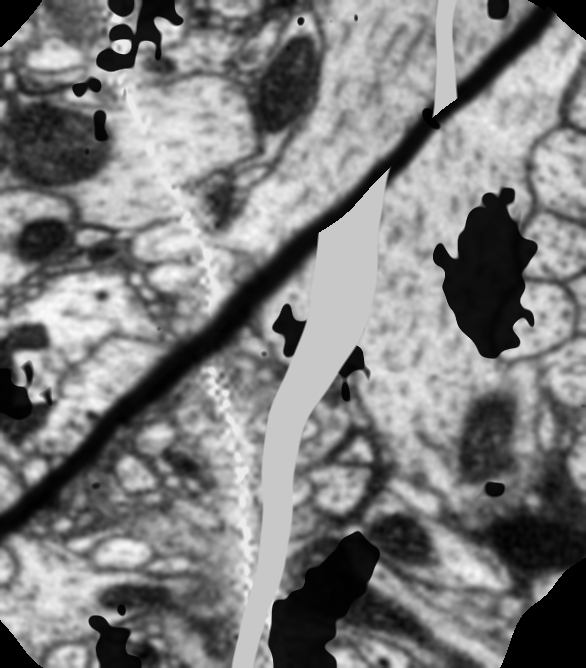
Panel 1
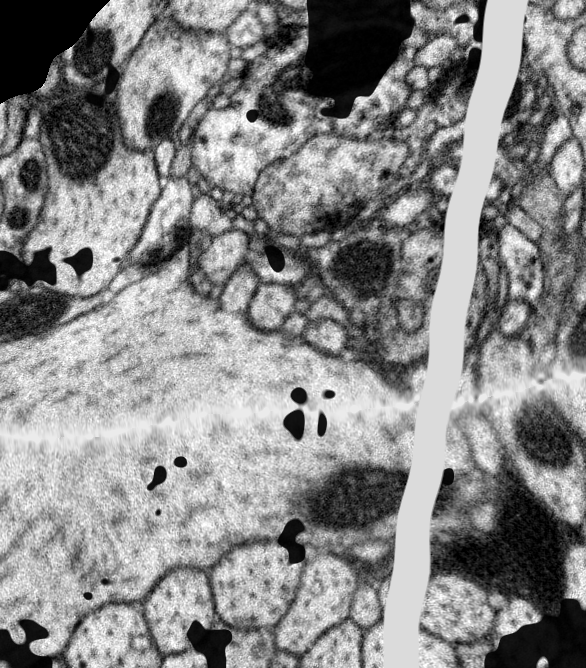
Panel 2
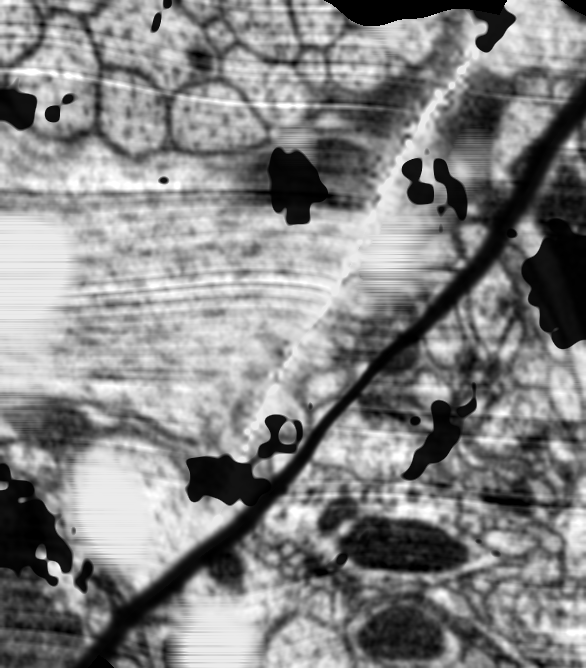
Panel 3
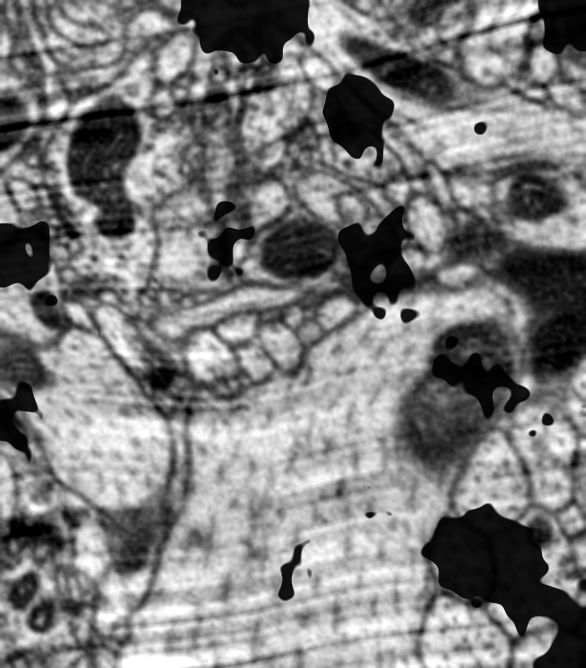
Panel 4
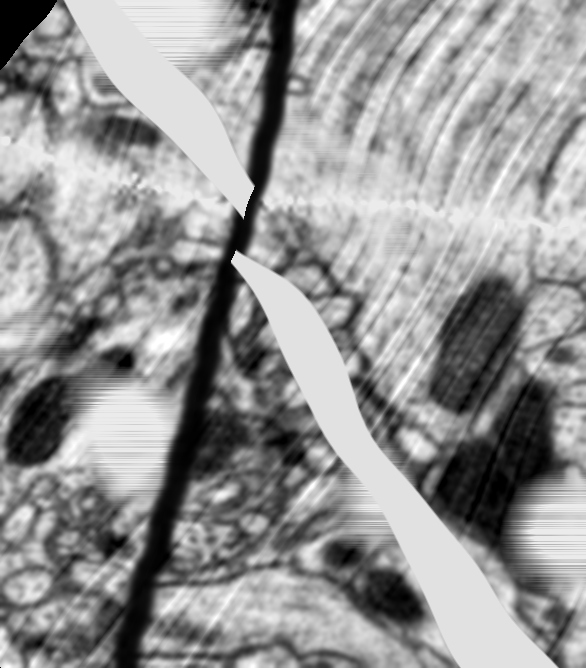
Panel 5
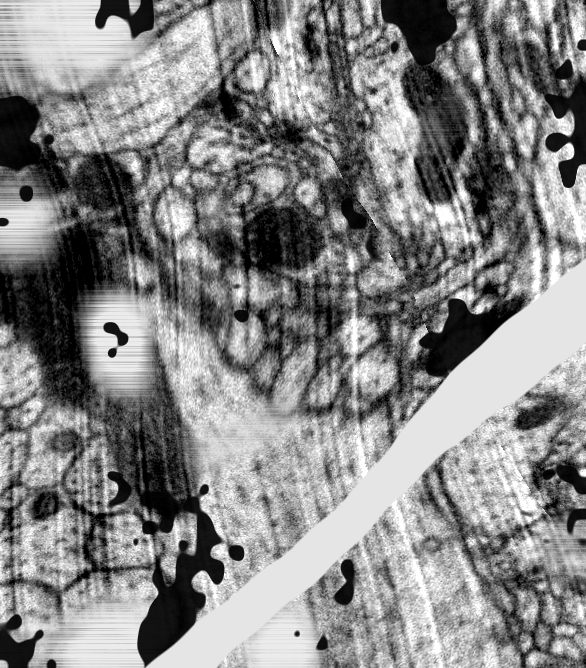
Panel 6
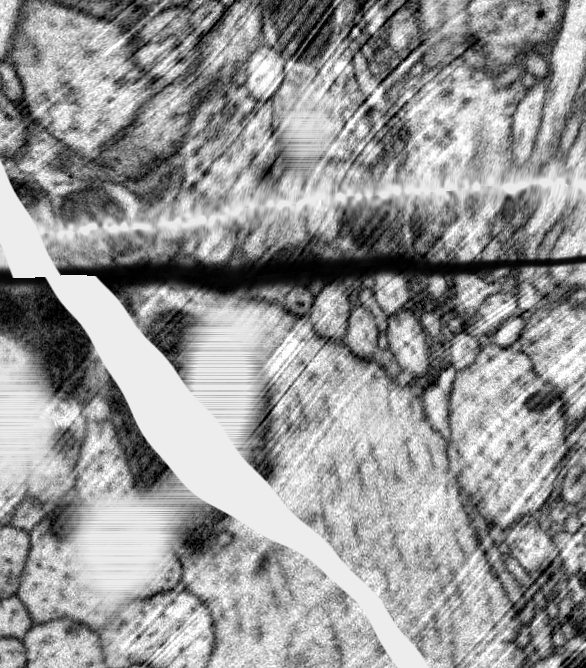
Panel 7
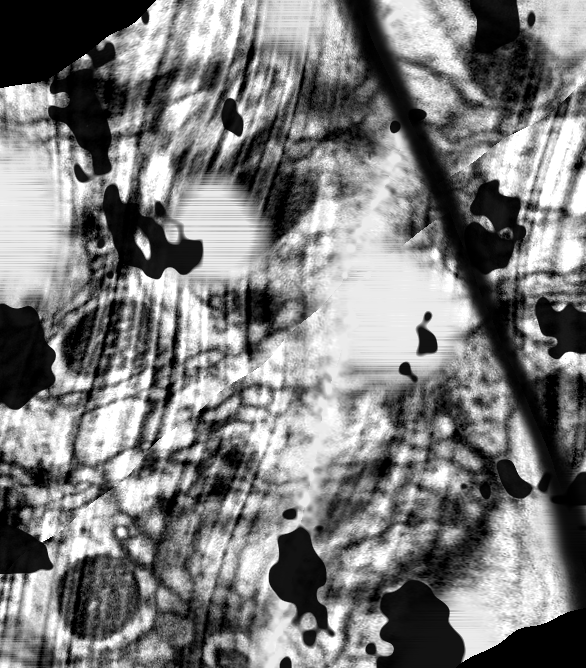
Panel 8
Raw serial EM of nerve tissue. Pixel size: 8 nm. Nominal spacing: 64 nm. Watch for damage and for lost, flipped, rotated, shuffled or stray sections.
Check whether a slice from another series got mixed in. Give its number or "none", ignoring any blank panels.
8

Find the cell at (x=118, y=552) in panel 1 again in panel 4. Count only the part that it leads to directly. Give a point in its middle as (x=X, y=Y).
(x=316, y=72)

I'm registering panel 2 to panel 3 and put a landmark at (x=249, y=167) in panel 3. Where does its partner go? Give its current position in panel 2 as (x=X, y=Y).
(x=275, y=521)

